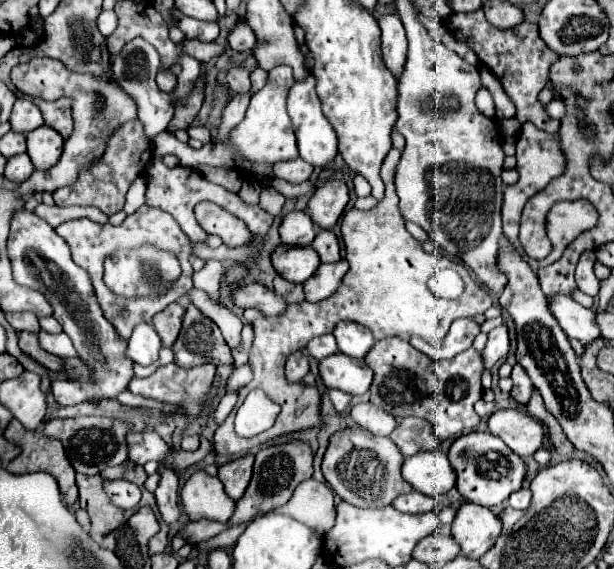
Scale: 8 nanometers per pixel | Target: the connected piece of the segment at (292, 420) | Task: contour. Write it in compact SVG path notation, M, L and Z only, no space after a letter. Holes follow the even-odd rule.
M392 148L388 156L384 158L380 176L386 184L386 194L384 200L378 202L376 208L372 210L348 210L342 218L342 238L346 246L346 260L350 264L348 274L342 280L342 286L332 298L326 298L322 302L298 302L290 304L288 310L282 316L276 318L260 318L256 320L254 326L254 342L248 350L248 364L254 372L252 380L240 390L238 394L238 404L226 418L222 426L218 426L214 434L214 452L220 456L234 456L234 454L248 454L252 448L262 446L278 436L290 434L290 432L300 432L300 430L310 430L310 428L324 428L324 420L320 416L320 392L316 386L294 386L292 382L286 380L284 374L284 362L290 352L306 348L306 342L316 336L330 334L334 326L342 320L350 322L360 322L366 328L372 330L376 340L388 338L388 336L400 336L400 338L410 338L414 334L426 338L430 344L440 344L446 336L446 330L456 318L468 318L474 314L484 314L492 306L490 294L478 286L470 272L452 260L446 260L440 254L426 254L422 244L406 230L404 218L400 216L398 210L398 196L394 188L394 174L396 166L400 162L400 150ZM440 268L454 268L462 280L464 280L464 292L456 300L446 300L436 296L428 288L430 276L440 270ZM250 390L264 390L266 396L280 404L280 416L276 418L276 424L250 438L242 440L240 436L234 434L234 412L240 408L244 402L246 394Z

